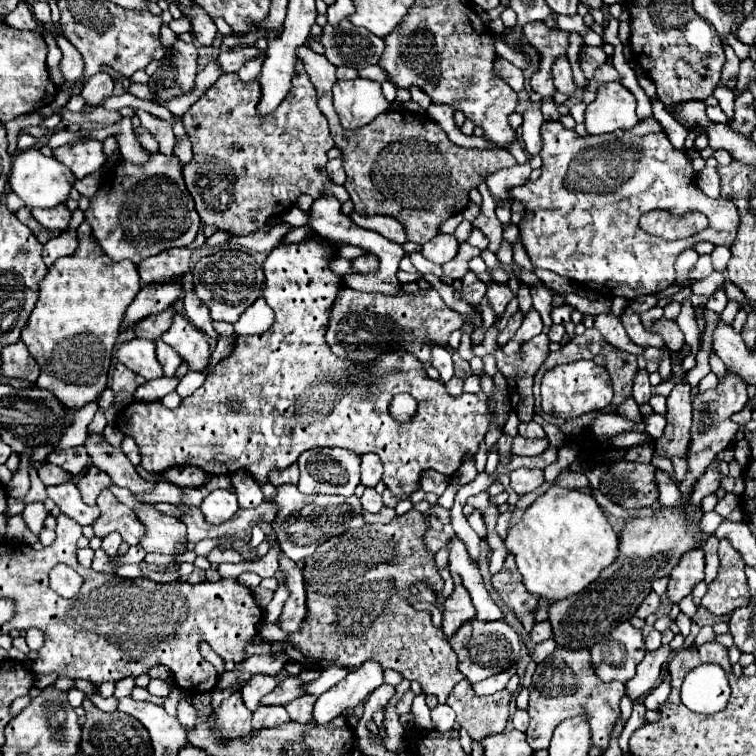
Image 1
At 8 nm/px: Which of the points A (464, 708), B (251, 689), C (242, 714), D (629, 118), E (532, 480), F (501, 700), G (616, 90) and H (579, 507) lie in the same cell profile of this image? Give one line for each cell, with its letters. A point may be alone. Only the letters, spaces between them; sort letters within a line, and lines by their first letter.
A F
B
C
D G
E
H

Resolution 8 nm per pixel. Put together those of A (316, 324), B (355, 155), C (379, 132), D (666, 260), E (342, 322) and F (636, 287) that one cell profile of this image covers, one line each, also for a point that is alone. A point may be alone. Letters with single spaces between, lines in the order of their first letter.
A
B C
D F
E

